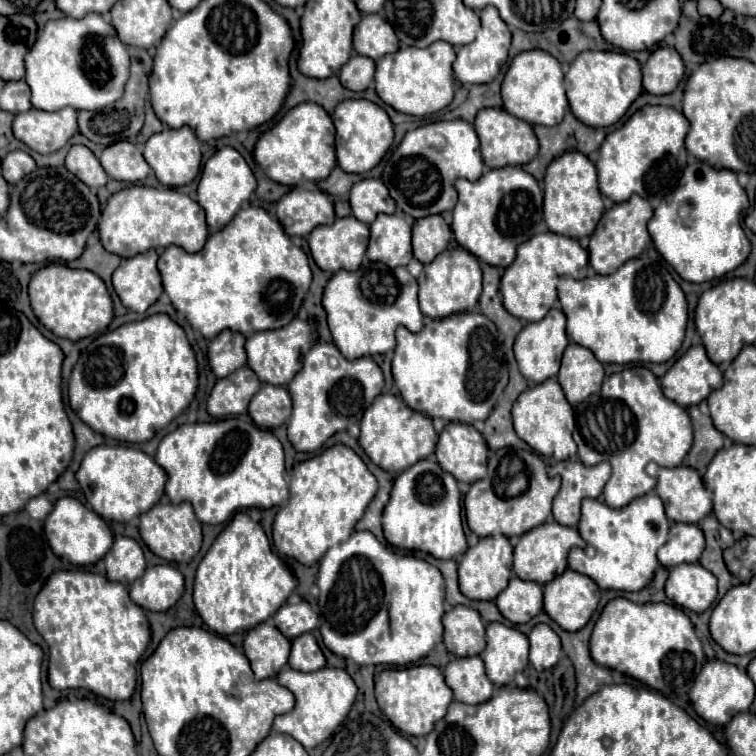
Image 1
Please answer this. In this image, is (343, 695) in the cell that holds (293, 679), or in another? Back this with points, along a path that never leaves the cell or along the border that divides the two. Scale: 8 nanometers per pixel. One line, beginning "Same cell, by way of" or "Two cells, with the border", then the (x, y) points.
Same cell, by way of (320, 675), (345, 690)

